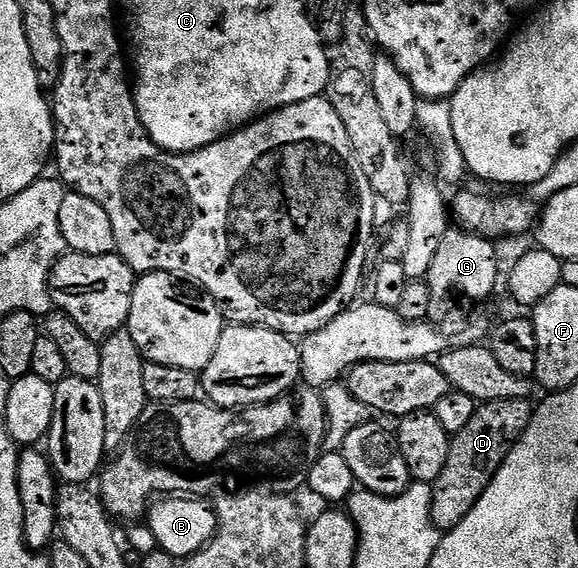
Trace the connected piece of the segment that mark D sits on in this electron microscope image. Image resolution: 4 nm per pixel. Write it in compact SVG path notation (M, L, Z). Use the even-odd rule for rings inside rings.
M527 399L484 401L476 408L469 424L453 434L445 471L441 471L439 478L431 485L431 518L440 531L457 527L457 523L461 523L461 519L473 511L477 499L481 499L503 466L507 452L526 431L533 412L531 403Z

